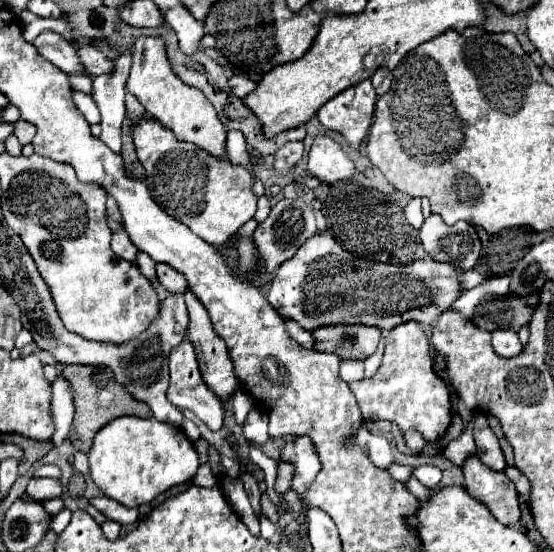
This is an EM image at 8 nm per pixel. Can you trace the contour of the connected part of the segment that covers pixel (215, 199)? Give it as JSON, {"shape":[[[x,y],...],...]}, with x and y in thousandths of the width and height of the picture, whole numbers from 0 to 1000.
{"shape":[[[264,207],[238,228],[238,250],[278,366],[372,438],[386,446],[408,442],[458,391],[462,355],[451,344],[455,319],[444,304],[383,286],[350,261],[321,257],[310,236]]]}

